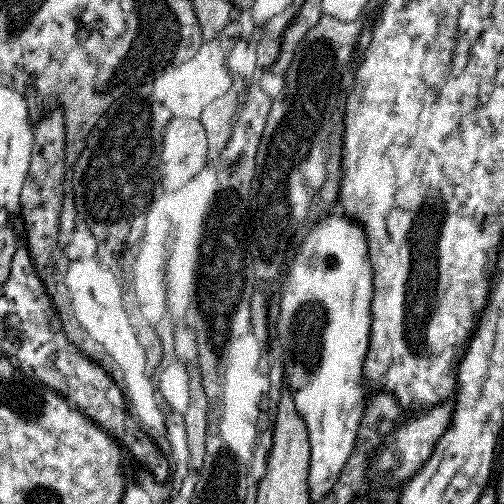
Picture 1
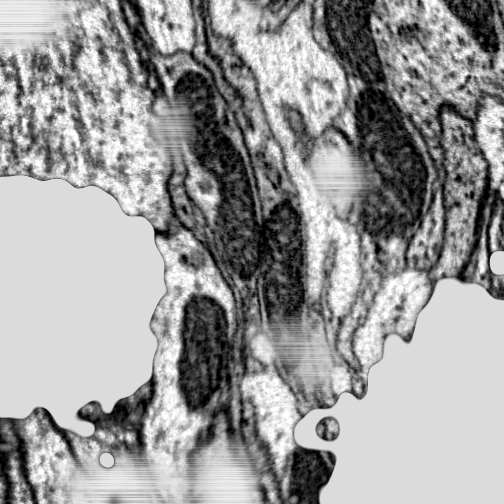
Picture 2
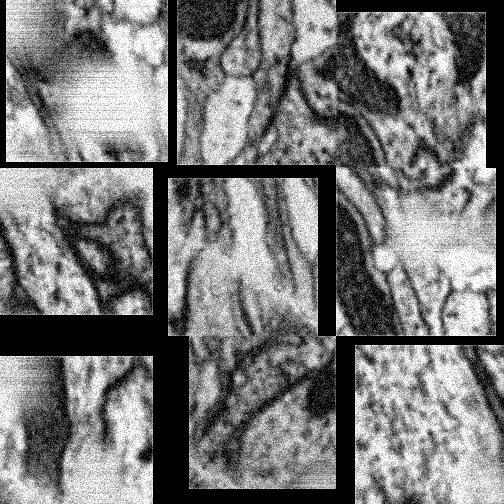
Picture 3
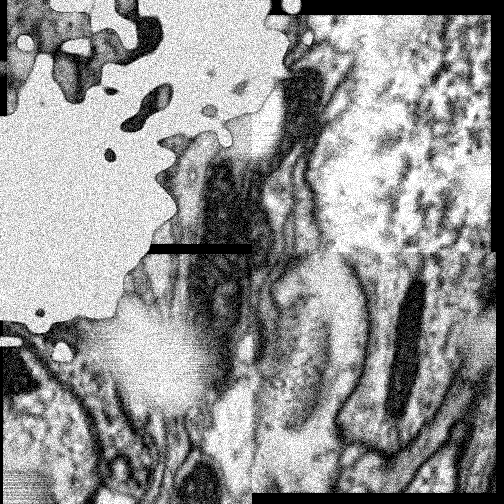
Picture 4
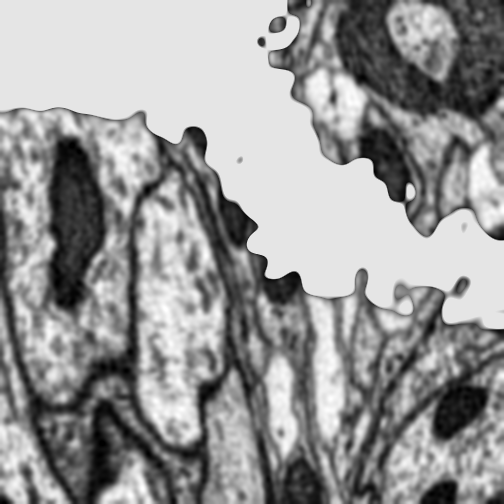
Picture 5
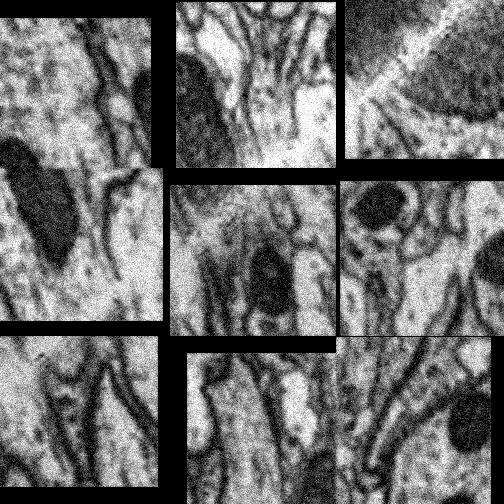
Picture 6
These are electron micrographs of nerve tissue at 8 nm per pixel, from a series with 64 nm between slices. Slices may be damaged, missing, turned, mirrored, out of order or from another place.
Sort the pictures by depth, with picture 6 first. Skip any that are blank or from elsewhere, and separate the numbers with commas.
6, 5, 3, 1, 2, 4

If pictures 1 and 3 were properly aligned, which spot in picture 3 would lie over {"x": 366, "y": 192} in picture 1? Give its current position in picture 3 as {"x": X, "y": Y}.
{"x": 111, "y": 365}

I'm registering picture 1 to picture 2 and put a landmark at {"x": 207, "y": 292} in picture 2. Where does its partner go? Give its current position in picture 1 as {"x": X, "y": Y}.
{"x": 310, "y": 293}

